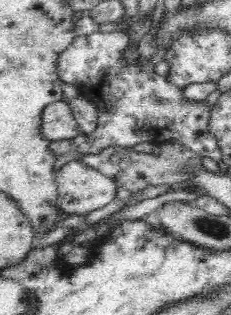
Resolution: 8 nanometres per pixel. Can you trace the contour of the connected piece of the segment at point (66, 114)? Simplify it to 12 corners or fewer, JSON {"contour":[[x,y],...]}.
{"contour":[[68,100],[43,113],[43,136],[51,141],[81,136]]}

